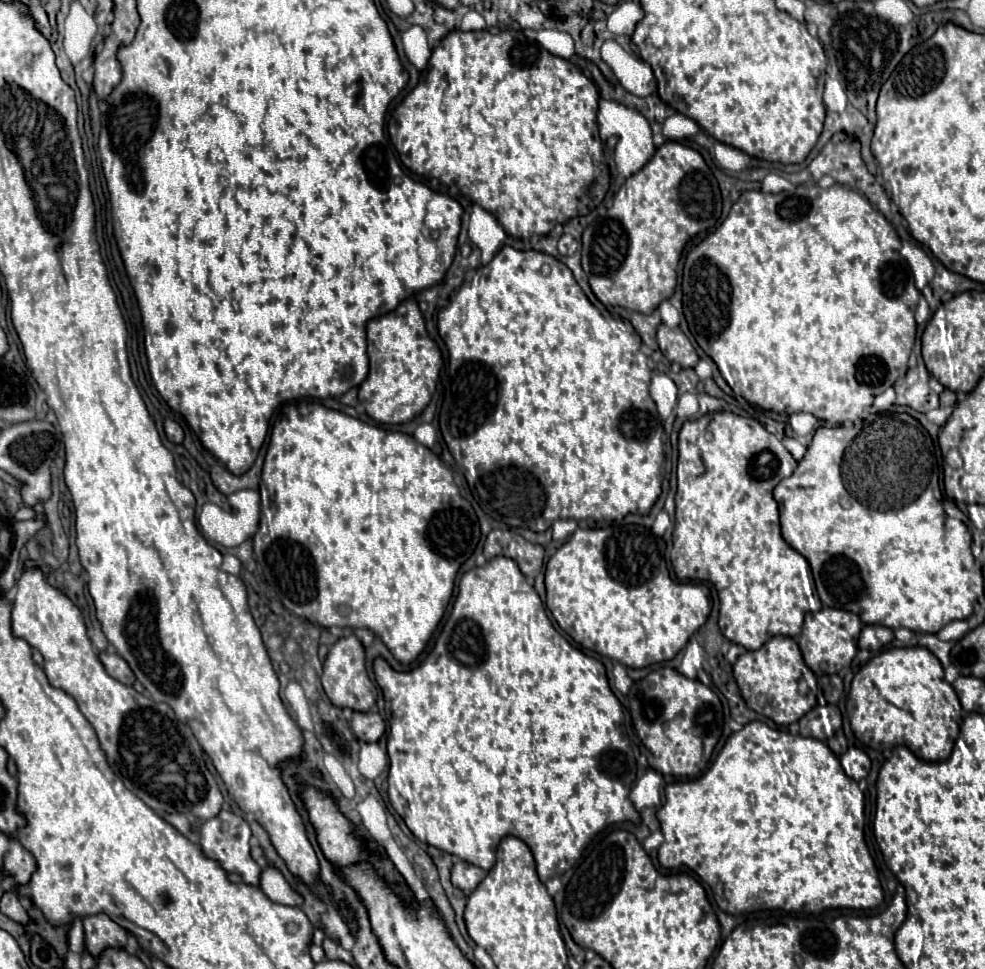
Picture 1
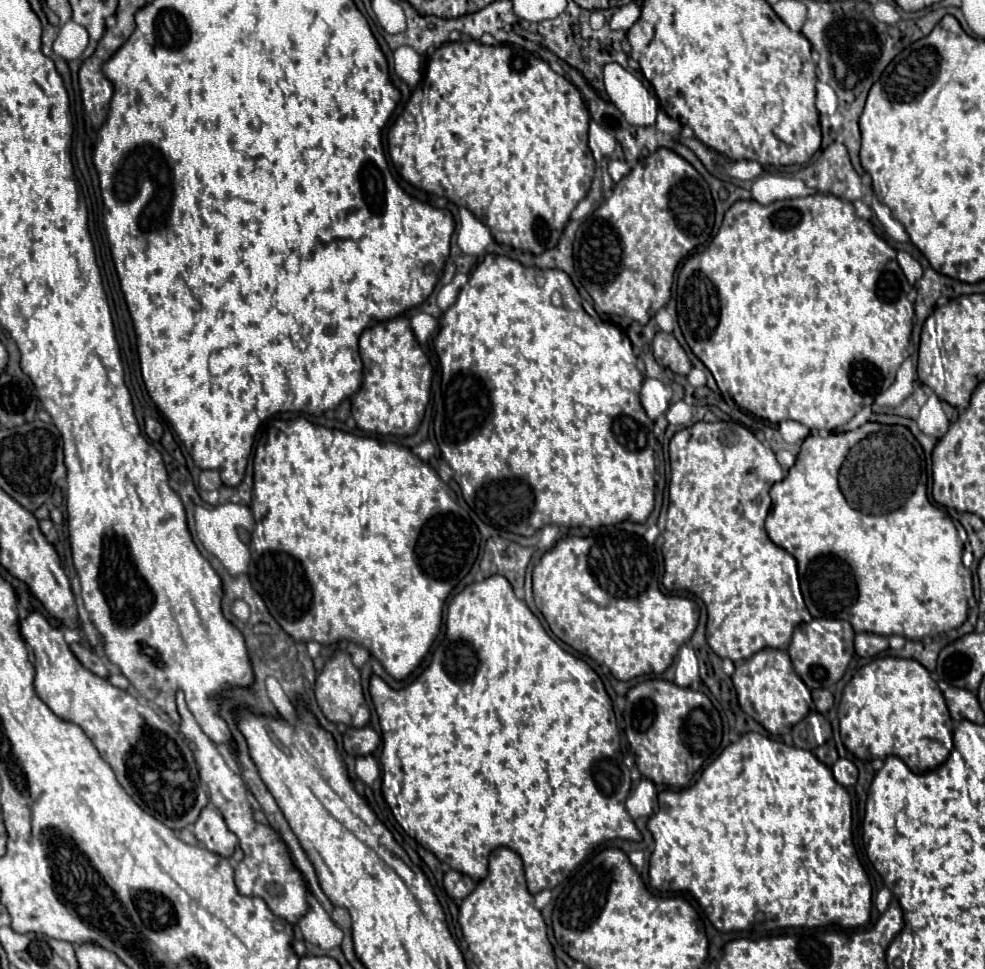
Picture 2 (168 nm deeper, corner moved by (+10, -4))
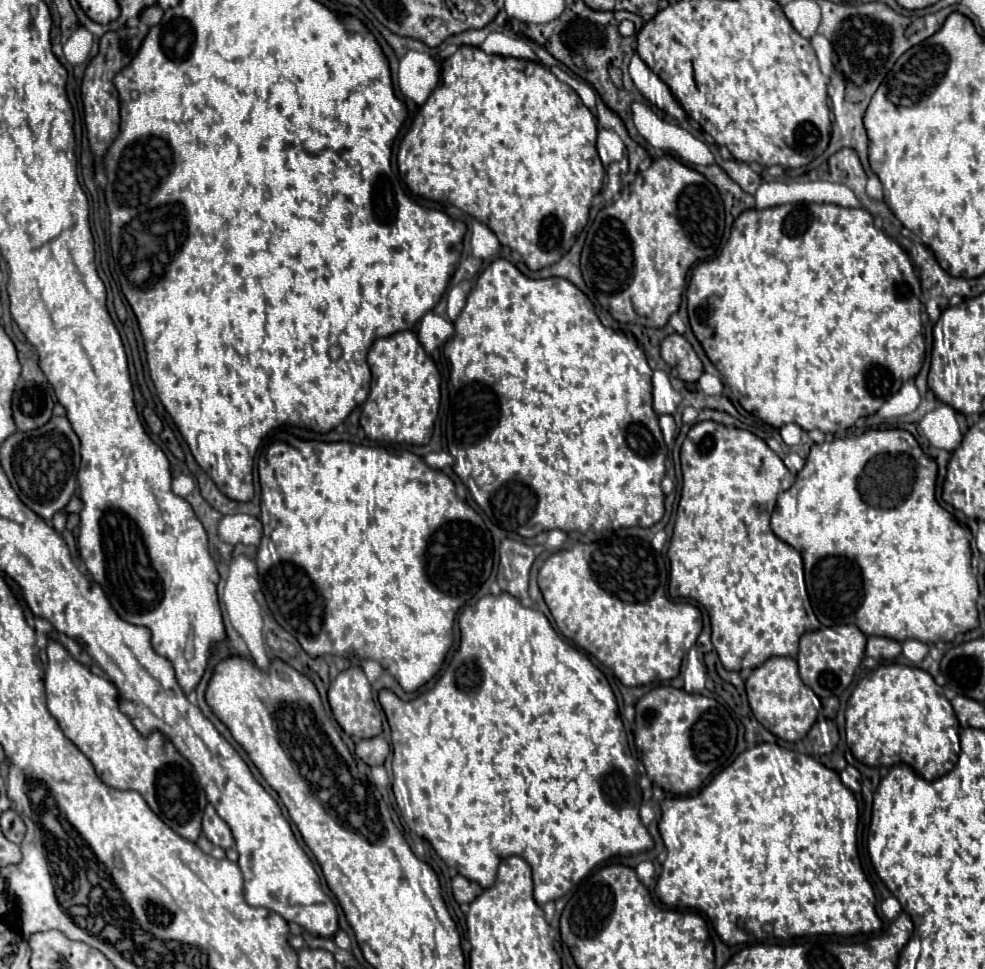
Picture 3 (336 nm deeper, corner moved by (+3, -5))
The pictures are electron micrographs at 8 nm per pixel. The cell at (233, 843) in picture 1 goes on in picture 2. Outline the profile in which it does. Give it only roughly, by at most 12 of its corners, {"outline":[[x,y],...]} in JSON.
{"outline":[[207,806],[193,834],[223,858],[235,852],[237,836],[219,810]]}

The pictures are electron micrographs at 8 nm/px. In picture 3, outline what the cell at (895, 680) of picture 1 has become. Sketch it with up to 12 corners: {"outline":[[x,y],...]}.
{"outline":[[880,665],[854,689],[846,741],[864,765],[926,781],[960,725],[930,673]]}

